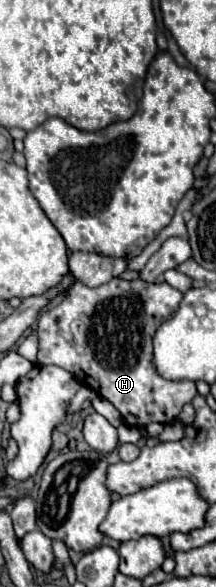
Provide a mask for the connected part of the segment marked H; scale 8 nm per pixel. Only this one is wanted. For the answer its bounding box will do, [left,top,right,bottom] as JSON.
[37,277,197,429]

